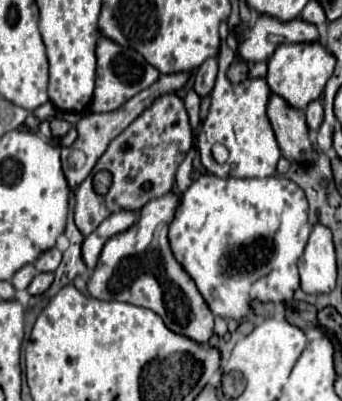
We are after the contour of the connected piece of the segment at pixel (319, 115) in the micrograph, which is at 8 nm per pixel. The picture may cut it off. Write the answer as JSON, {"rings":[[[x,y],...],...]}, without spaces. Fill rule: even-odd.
{"rings":[[[319,101],[309,103],[309,107],[305,109],[305,115],[307,115],[307,125],[309,125],[309,129],[317,131],[317,129],[321,127],[321,123],[323,123],[323,105],[321,105]]]}

